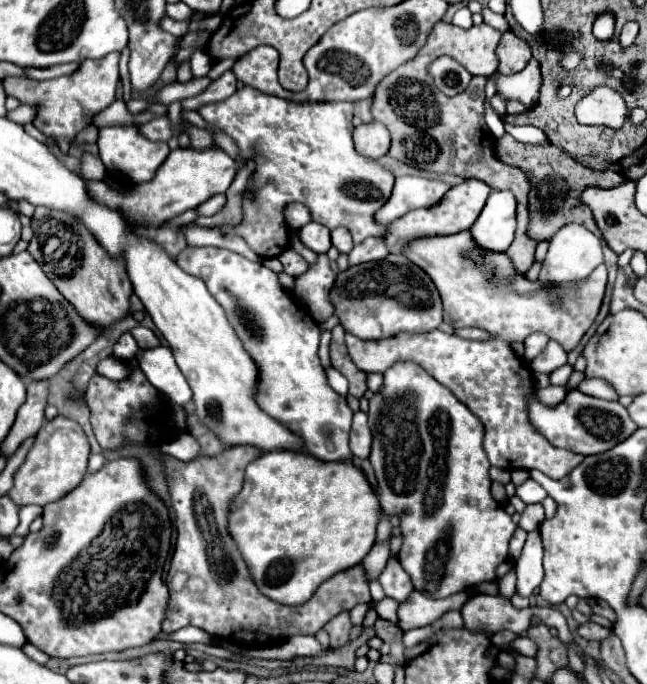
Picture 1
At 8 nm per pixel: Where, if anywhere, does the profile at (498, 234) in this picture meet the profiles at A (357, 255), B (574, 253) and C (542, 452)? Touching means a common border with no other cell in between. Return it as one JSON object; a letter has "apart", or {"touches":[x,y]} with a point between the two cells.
{"A":"apart","B":"apart","C":{"touches":[482,246]}}

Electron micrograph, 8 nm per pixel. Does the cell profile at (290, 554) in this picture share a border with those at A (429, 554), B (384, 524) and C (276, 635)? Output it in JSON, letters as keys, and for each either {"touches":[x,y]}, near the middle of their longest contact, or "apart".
{"A":{"touches":[379,503]},"B":{"touches":[376,527]},"C":{"touches":[249,569]}}

